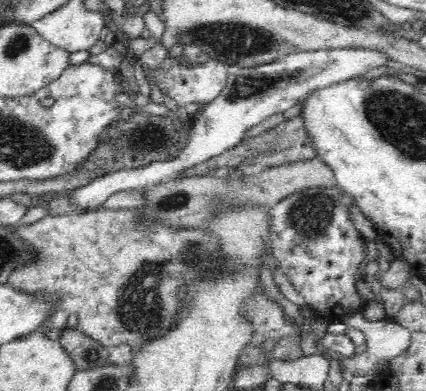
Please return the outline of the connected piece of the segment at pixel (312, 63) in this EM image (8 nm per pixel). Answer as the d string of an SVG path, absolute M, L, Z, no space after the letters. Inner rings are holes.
M338 48L293 53L274 63L253 67L253 71L239 69L237 73L226 77L223 91L191 120L187 131L188 140L177 153L177 157L153 161L150 165L135 169L121 169L95 178L87 185L71 191L71 196L81 206L95 207L119 191L144 191L155 185L180 179L186 172L203 166L222 155L221 153L239 145L245 138L246 131L263 123L265 119L303 104L315 91L363 76L387 62L389 58L379 51Z

